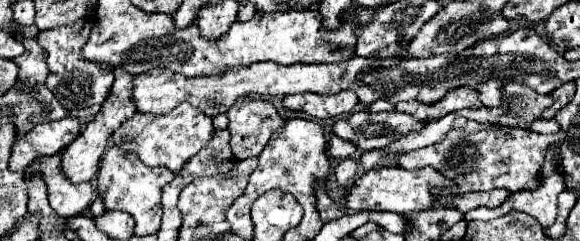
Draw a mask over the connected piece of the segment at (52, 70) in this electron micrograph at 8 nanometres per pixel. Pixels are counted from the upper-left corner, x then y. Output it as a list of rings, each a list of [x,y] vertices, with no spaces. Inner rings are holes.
[[[81,18],[75,24],[45,30],[37,36],[37,42],[47,50],[47,68],[49,76],[45,80],[45,86],[55,92],[57,100],[63,104],[63,108],[87,108],[91,104],[103,104],[111,92],[113,84],[113,70],[107,68],[107,64],[95,64],[91,60],[83,60],[83,44],[87,42],[87,36],[93,28],[93,18]]]

